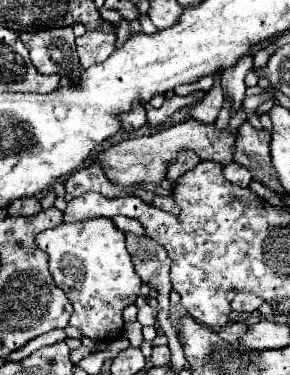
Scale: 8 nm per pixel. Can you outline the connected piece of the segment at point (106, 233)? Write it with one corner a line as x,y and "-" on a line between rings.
92,218
90,222
58,224
44,230
36,238
36,246
48,254
50,274
74,306
72,326
92,340
118,338
124,328
122,310
136,302
142,286
124,246
124,232
108,218

